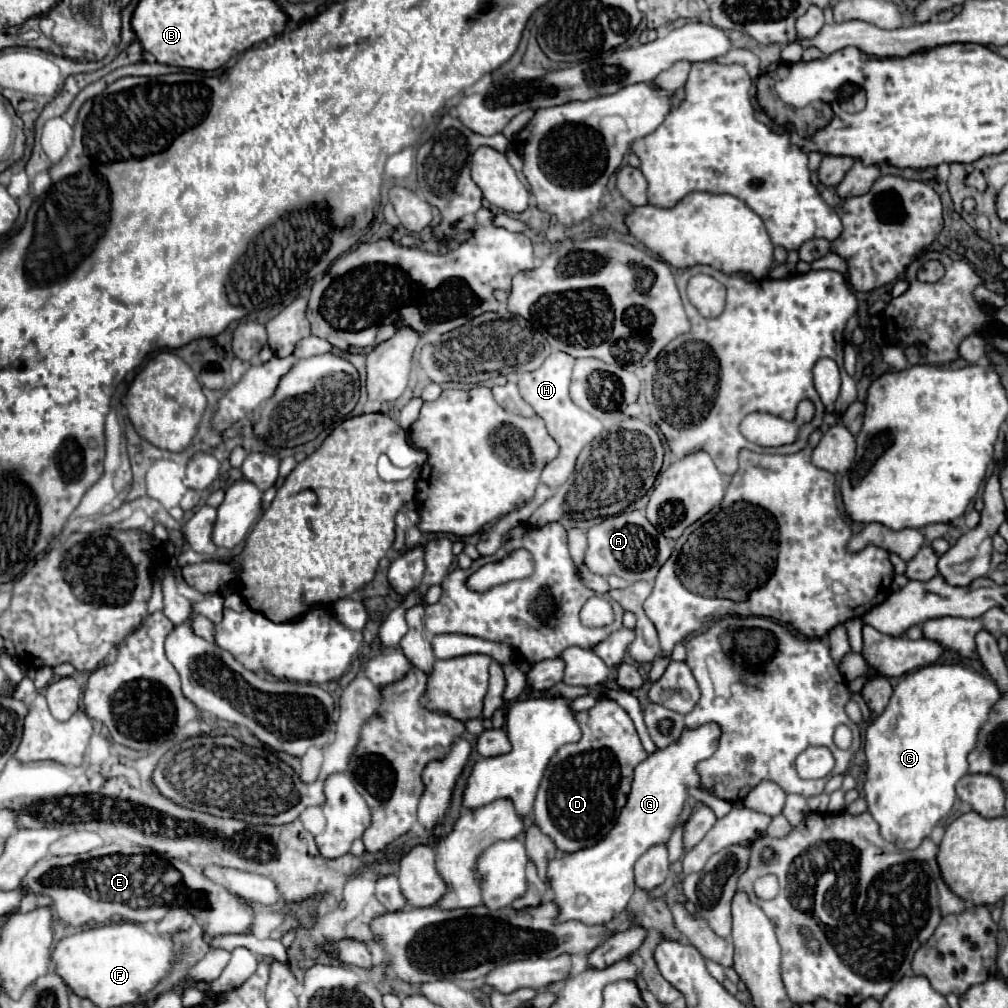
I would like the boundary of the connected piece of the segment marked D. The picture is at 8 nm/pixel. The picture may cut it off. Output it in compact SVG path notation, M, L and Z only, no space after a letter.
M599 699L593 709L581 711L577 715L577 721L581 725L583 737L577 743L569 743L561 747L555 757L549 761L549 767L543 775L541 787L537 791L535 799L535 809L533 809L533 823L551 837L551 841L557 845L559 851L563 853L575 853L581 851L583 847L593 847L603 839L609 829L617 823L619 811L627 803L627 795L631 791L633 783L633 769L647 759L647 751L643 749L639 735L635 731L635 725L629 717L629 713L617 705L611 699Z

